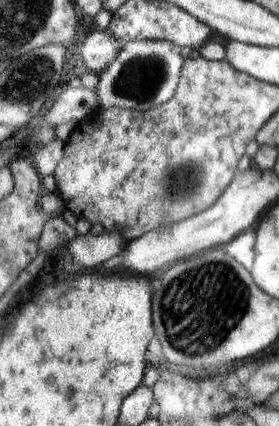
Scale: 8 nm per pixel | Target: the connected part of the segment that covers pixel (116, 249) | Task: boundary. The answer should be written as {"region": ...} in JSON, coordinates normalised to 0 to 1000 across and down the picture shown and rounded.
{"region":[[[373,540],[369,549],[276,552],[272,559],[240,575],[244,592],[262,601],[269,615],[341,629],[348,620],[369,620],[391,606],[419,606],[441,582],[434,582],[434,554],[405,545]]]}

